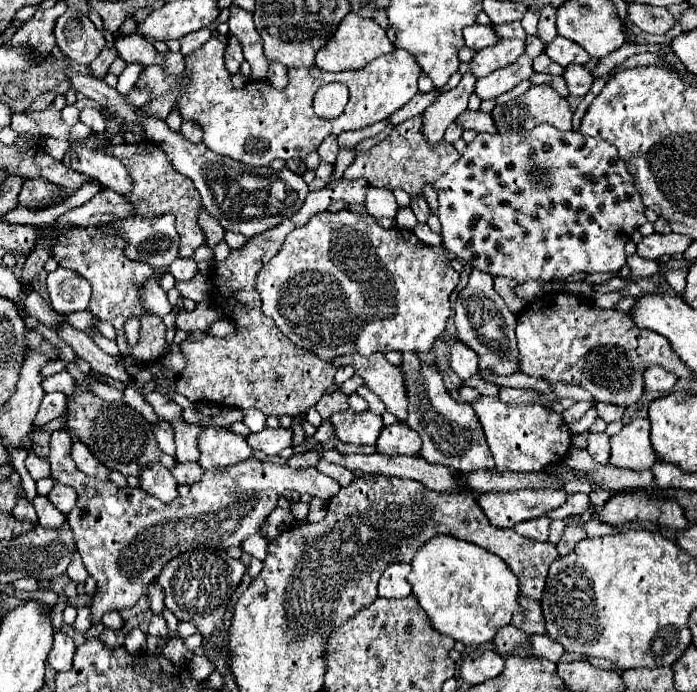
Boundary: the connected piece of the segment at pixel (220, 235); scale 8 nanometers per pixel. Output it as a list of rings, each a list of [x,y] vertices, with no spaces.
[[[201,206],[199,210],[199,220],[197,220],[199,228],[203,230],[203,236],[205,236],[205,244],[213,250],[223,238],[225,238],[225,230],[221,228],[221,224]]]

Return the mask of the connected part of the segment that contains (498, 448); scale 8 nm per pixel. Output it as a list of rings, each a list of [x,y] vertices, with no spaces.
[[[479,396],[473,408],[483,426],[487,444],[495,456],[495,468],[513,472],[543,472],[545,466],[559,462],[571,448],[571,434],[563,416],[539,404],[507,406],[499,396]]]

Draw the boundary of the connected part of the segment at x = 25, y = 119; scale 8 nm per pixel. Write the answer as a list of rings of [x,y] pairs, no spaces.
[[[13,114],[13,120],[11,120],[11,128],[17,132],[17,134],[23,134],[23,136],[35,136],[35,138],[43,138],[43,132],[39,130],[39,124],[29,118],[27,114]]]

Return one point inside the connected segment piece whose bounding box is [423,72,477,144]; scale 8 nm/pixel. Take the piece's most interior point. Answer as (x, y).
(450, 104)

